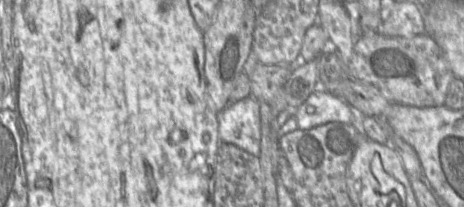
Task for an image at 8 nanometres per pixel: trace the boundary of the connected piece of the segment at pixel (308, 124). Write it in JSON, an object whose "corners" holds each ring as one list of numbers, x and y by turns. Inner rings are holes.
{"corners":[[317,88,296,110,298,129,308,130,330,122,361,127,361,117,341,98]]}

